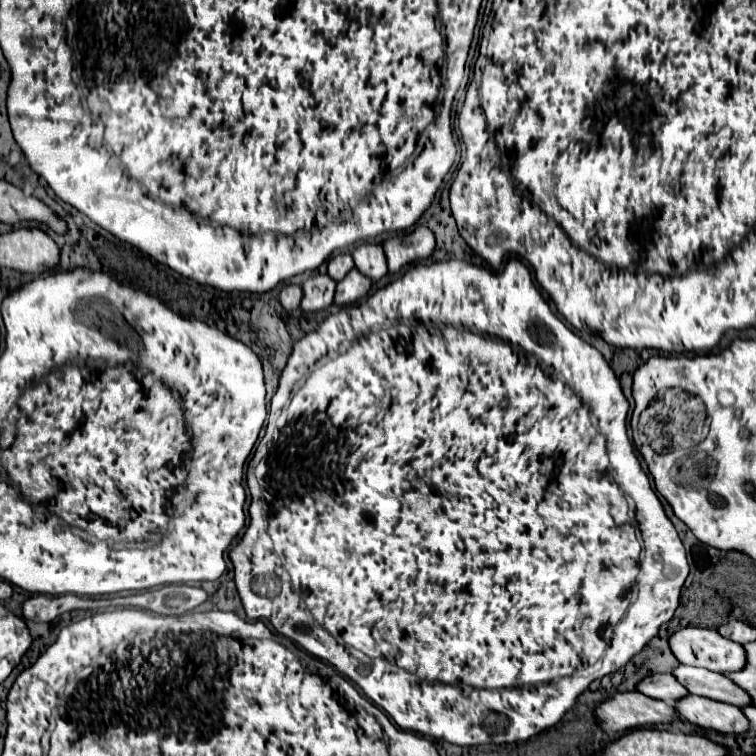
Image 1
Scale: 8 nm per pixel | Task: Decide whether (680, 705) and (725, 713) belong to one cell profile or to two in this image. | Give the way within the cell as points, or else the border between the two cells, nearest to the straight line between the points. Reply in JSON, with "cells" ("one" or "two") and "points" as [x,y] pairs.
{"cells":"one","points":[[703,715]]}

